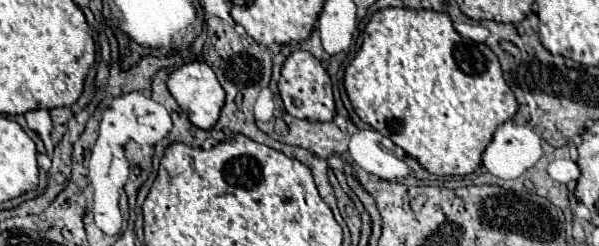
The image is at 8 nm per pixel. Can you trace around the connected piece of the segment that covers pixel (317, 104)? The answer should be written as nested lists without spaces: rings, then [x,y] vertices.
[[[292,52],[284,66],[282,66],[282,76],[278,80],[278,90],[280,98],[284,102],[284,108],[290,116],[294,118],[306,118],[306,120],[318,120],[318,122],[328,122],[334,118],[334,96],[332,96],[332,84],[330,76],[322,68],[320,60],[316,60],[310,52]]]

